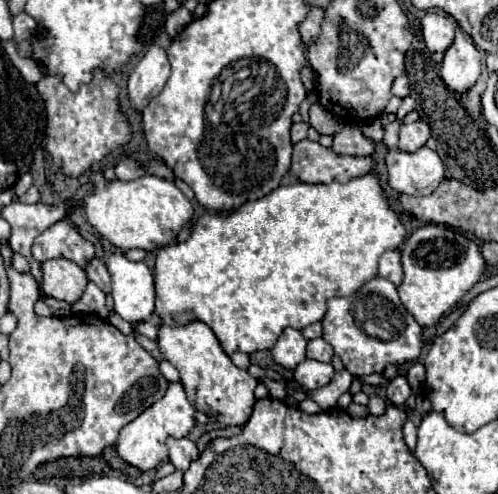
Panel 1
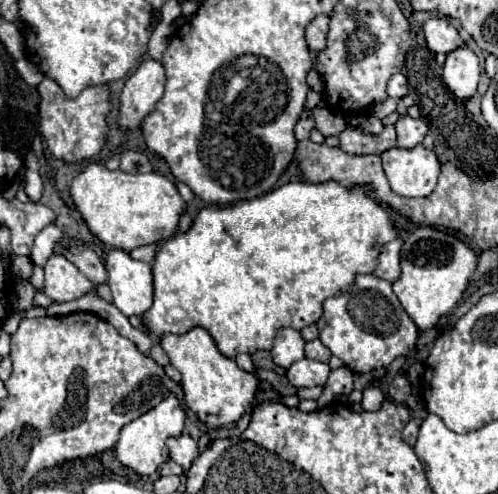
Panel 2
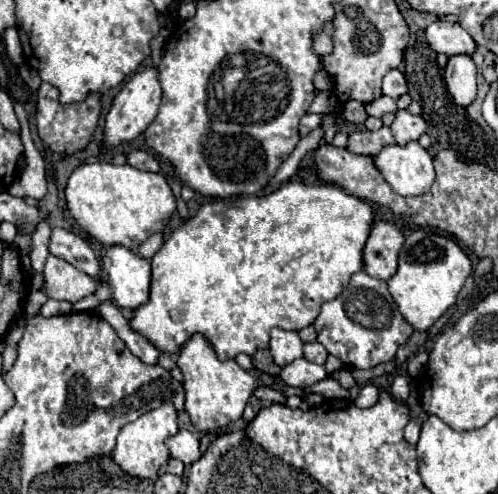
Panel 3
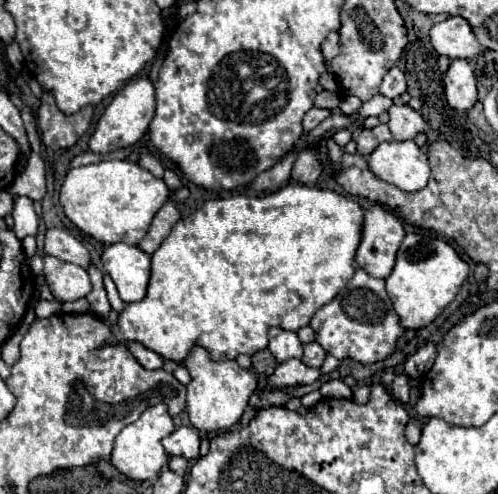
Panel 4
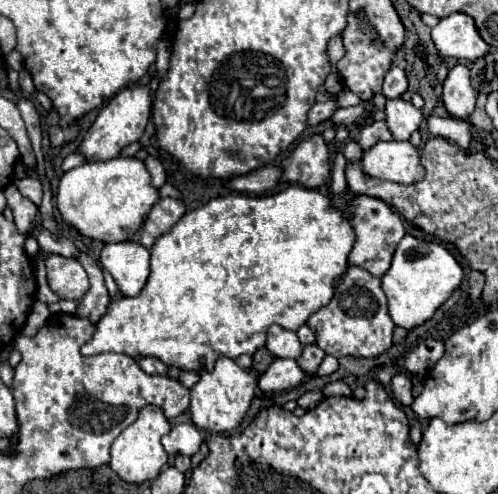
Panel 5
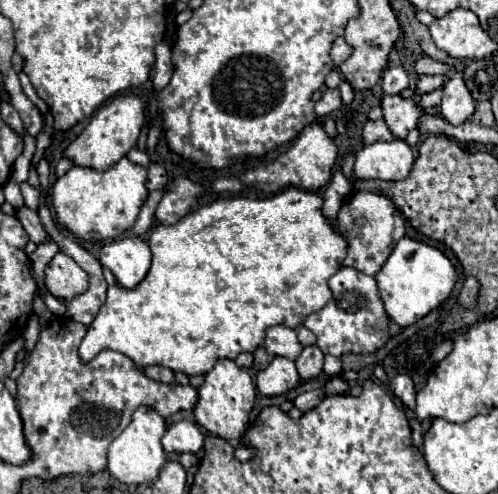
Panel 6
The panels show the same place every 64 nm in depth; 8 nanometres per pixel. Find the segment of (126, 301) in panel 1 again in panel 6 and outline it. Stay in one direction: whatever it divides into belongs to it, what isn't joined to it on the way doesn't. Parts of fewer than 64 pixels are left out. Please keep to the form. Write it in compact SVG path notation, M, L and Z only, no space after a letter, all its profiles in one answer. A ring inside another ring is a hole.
M138 236L114 240L104 244L100 250L100 264L110 268L116 282L128 290L136 288L144 280L150 270L150 260L150 248Z

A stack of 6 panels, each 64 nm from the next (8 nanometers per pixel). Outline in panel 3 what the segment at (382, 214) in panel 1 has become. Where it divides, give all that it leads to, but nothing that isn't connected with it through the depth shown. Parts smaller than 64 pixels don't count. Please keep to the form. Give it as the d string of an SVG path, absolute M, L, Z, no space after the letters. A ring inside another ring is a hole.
M290 180L286 184L282 184L278 190L270 192L270 194L262 194L262 196L236 196L236 198L224 198L224 200L214 200L208 202L204 206L200 206L198 214L190 220L186 220L178 230L174 230L166 242L162 244L162 248L156 252L156 256L152 258L152 290L150 290L150 300L148 304L140 306L138 310L134 310L134 318L130 320L130 326L142 334L146 334L146 338L150 342L154 342L154 346L162 352L170 352L176 354L180 350L180 346L196 332L204 334L208 338L208 342L214 346L216 354L220 360L226 358L236 358L240 352L254 356L258 350L268 348L268 340L270 340L270 330L272 328L284 328L284 330L302 330L306 326L310 326L318 312L320 306L326 300L334 300L348 284L354 272L360 272L364 268L362 262L362 252L366 246L366 240L370 236L372 224L374 220L378 220L380 214L370 206L370 202L364 202L356 196L346 194L340 186L334 184L304 184L298 180Z

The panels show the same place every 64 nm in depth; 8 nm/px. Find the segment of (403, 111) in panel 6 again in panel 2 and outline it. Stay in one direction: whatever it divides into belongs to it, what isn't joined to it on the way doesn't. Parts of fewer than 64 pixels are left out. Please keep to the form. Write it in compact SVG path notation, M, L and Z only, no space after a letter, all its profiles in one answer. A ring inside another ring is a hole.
M402 116L398 122L396 122L396 132L398 132L398 146L400 148L414 148L418 146L424 136L428 134L428 124L420 118L408 118L408 116Z

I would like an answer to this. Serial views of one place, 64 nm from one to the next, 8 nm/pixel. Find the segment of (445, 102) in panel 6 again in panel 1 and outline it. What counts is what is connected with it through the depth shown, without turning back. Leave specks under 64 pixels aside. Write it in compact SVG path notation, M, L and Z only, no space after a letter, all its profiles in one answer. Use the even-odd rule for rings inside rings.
M458 28L454 42L444 52L444 60L440 68L442 80L446 82L448 88L456 92L464 92L470 86L474 86L474 82L478 80L480 64L482 64L482 58L474 42L466 32Z

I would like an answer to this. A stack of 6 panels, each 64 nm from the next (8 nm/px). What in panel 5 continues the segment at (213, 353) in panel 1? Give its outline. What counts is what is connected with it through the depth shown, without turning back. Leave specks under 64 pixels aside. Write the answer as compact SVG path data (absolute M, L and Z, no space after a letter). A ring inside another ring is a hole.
M220 358L214 364L212 372L202 370L198 372L198 376L200 380L190 388L190 416L194 426L212 432L230 432L238 428L254 398L257 388L256 376L250 370L240 368L230 358Z

